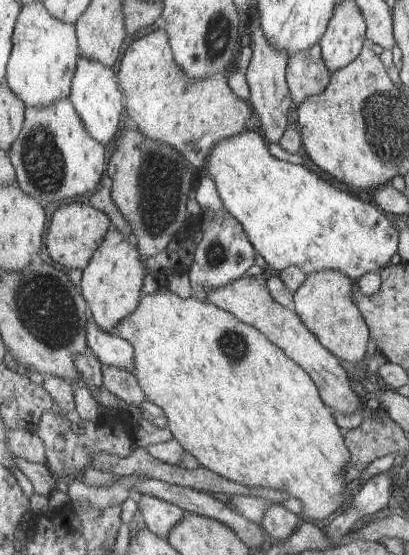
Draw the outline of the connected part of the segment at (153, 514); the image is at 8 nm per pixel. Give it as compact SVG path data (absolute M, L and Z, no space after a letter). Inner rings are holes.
M139 495L136 500L138 515L145 527L162 538L167 538L173 527L187 514L178 505L152 495Z

